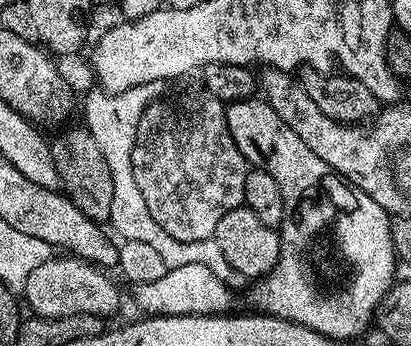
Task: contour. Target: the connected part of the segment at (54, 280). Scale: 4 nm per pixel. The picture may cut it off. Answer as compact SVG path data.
M54 254L31 272L22 293L27 311L42 318L70 318L70 314L94 314L111 318L120 308L120 292L105 269L71 254Z

